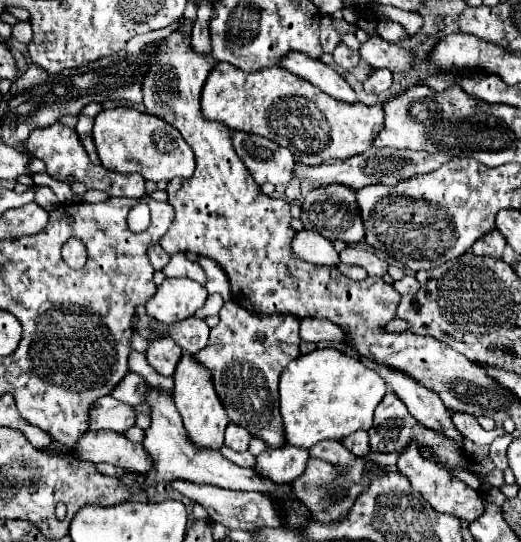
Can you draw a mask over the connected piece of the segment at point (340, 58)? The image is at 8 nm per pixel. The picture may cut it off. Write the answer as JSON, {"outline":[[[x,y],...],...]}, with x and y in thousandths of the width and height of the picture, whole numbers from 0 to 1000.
{"outline":[[[653,77],[653,81],[645,85],[645,92],[641,92],[641,111],[645,111],[645,118],[653,118],[660,129],[676,129],[676,125],[687,122],[691,100],[687,100],[687,92],[676,92],[676,89],[668,89],[664,81]]]}

